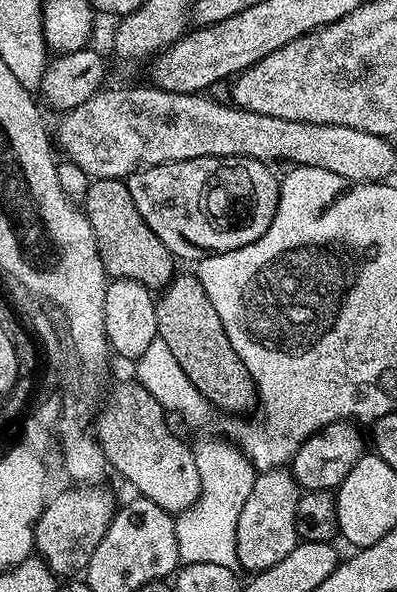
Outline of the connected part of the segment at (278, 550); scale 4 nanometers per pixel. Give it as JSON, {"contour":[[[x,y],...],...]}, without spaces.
{"contour":[[[279,468],[276,470],[263,470],[257,475],[252,484],[252,492],[248,500],[244,500],[244,509],[240,511],[240,520],[236,524],[236,556],[238,566],[241,569],[257,572],[272,568],[272,564],[280,564],[288,552],[292,552],[300,541],[296,532],[296,504],[300,487],[289,469]]]}

